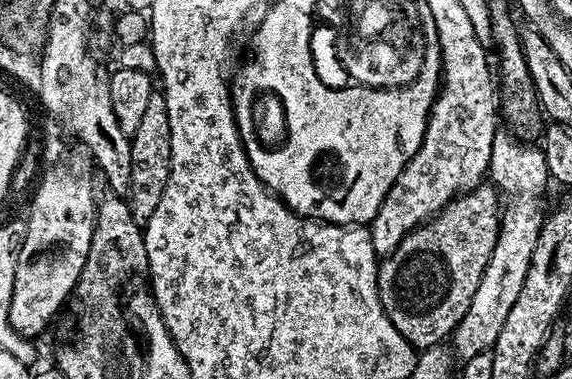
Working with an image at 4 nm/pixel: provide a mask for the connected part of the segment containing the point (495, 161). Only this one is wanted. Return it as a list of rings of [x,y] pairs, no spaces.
[[[499,132],[493,138],[488,177],[499,191],[503,207],[501,228],[495,252],[491,252],[491,260],[483,272],[483,280],[479,280],[479,288],[475,288],[471,308],[467,308],[463,320],[451,335],[452,349],[461,360],[492,350],[495,340],[499,340],[499,332],[503,332],[507,315],[523,288],[523,280],[527,280],[527,268],[531,268],[531,252],[535,252],[543,221],[541,197],[545,194],[545,185],[551,182],[544,152],[536,145],[518,140],[509,132]]]

